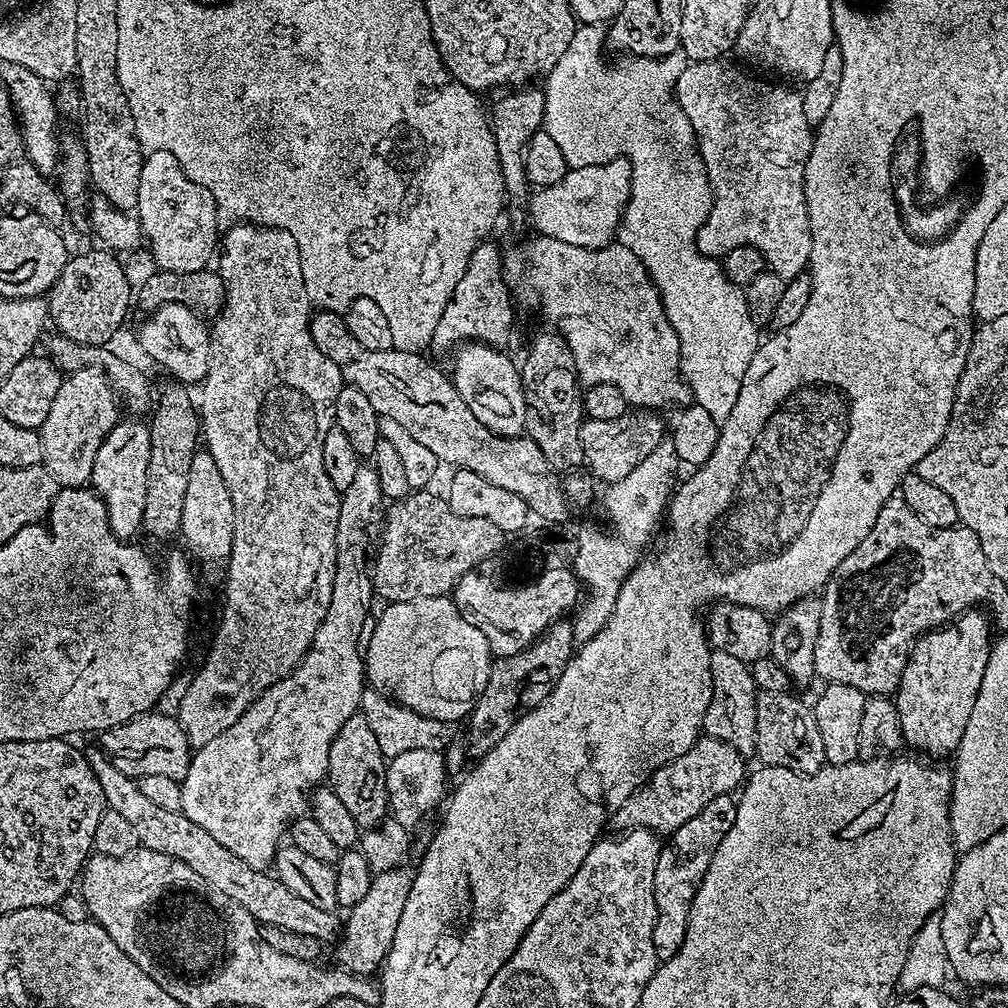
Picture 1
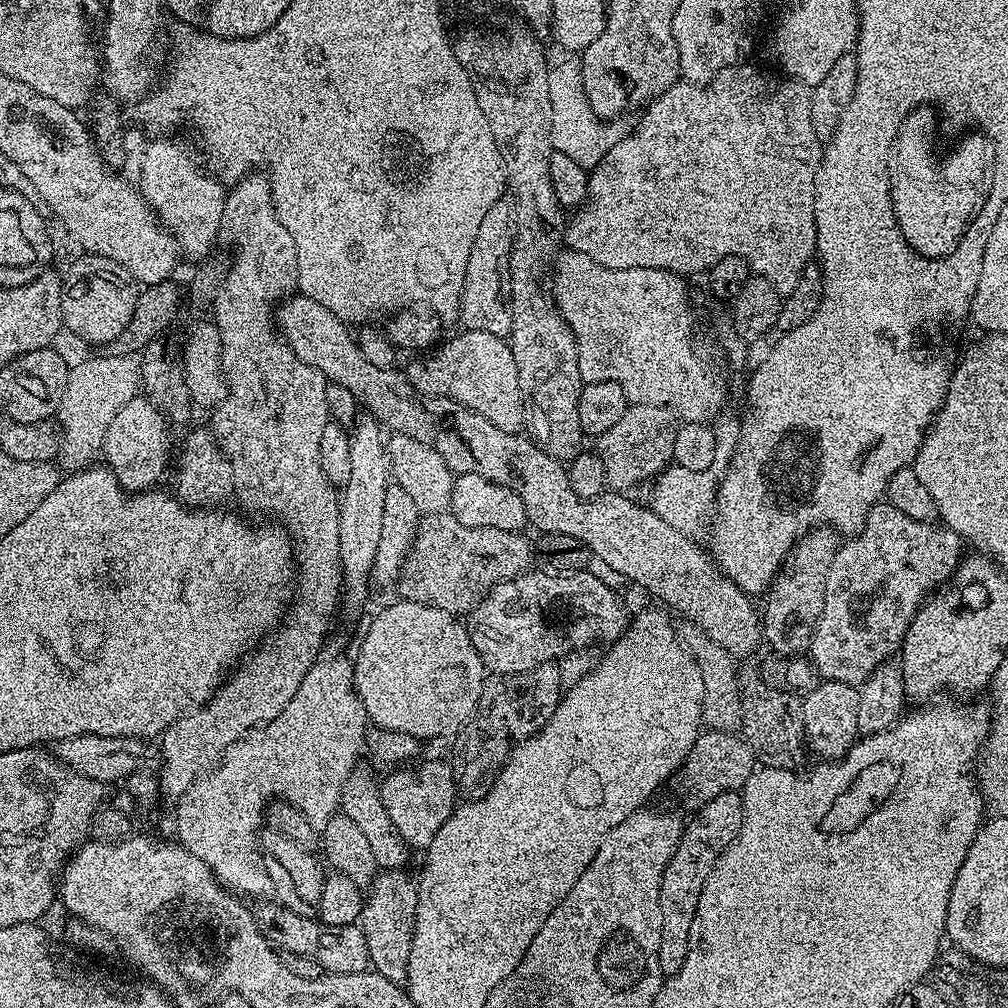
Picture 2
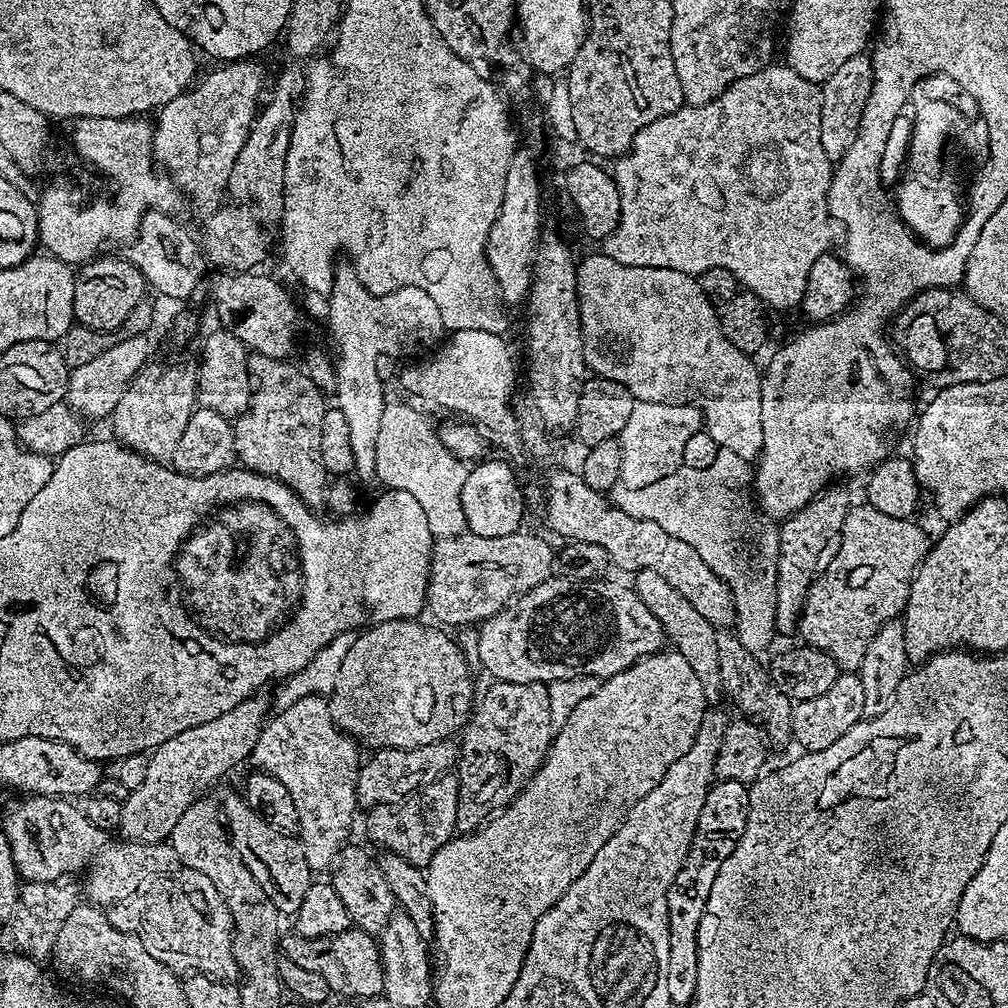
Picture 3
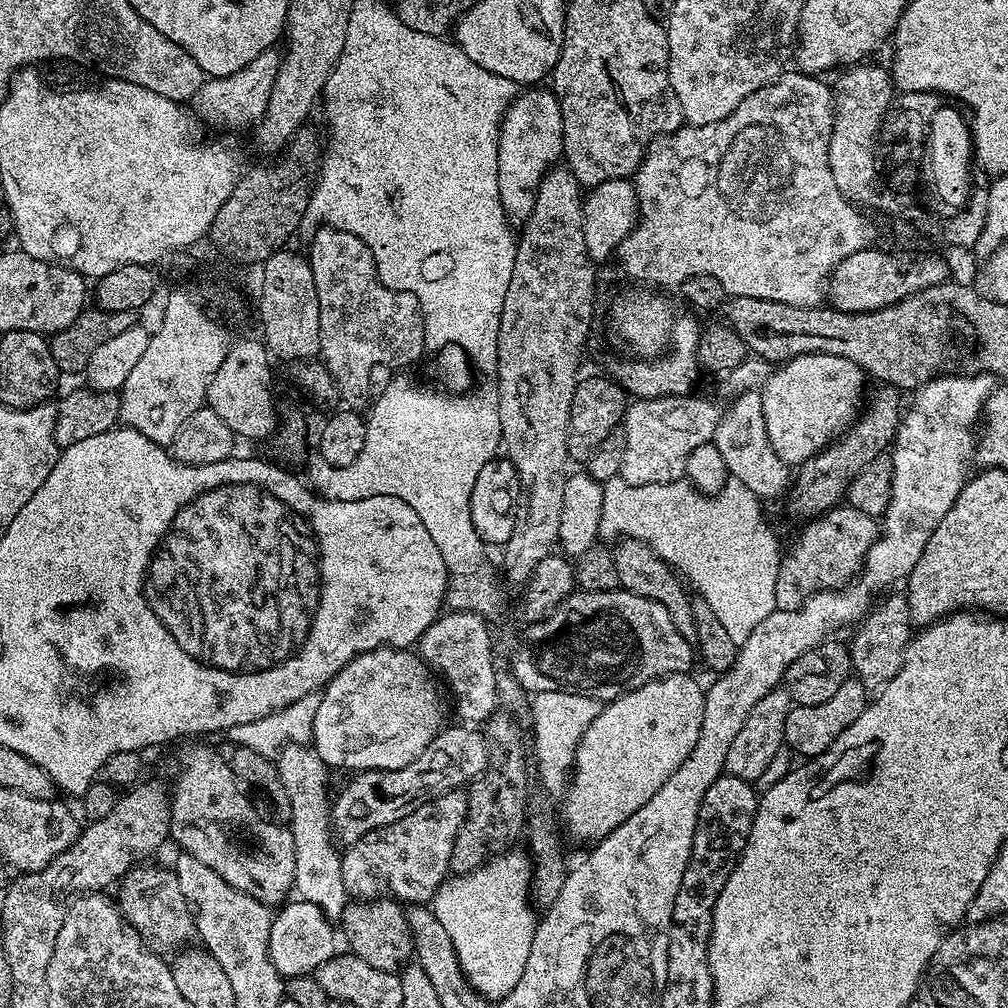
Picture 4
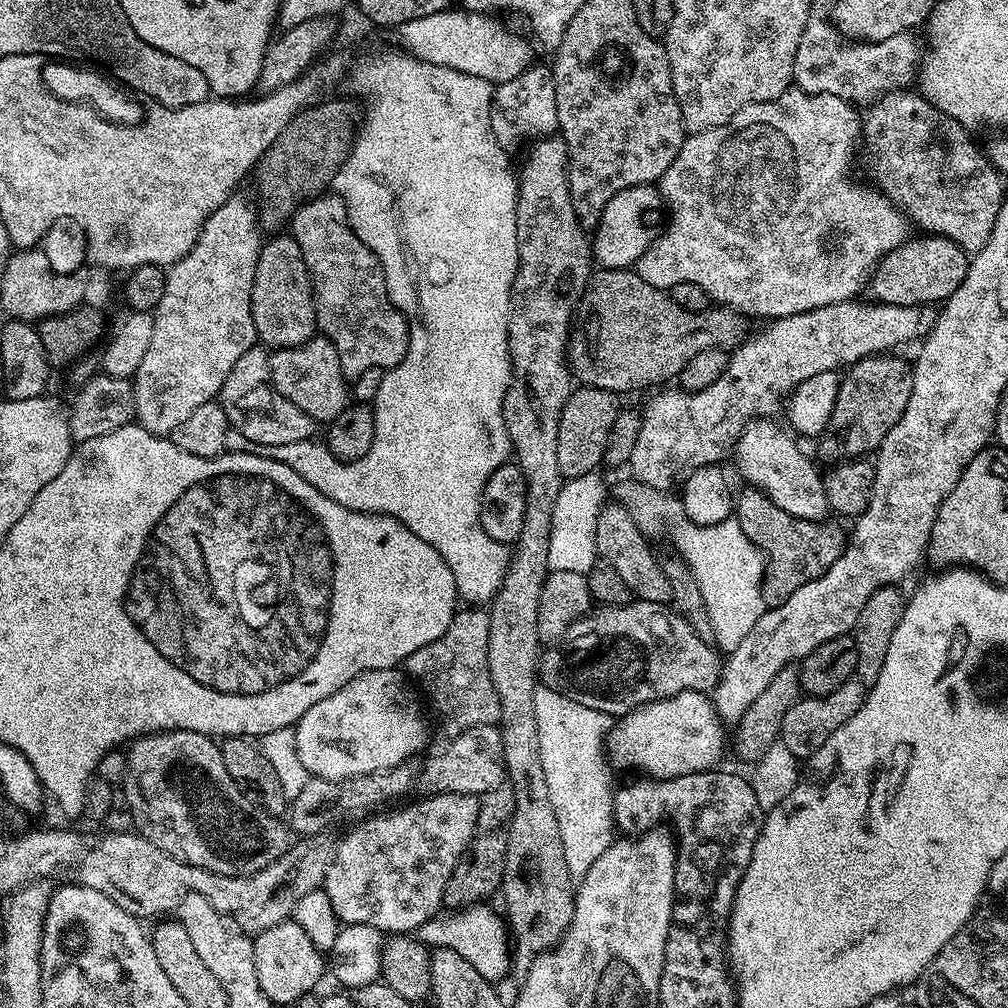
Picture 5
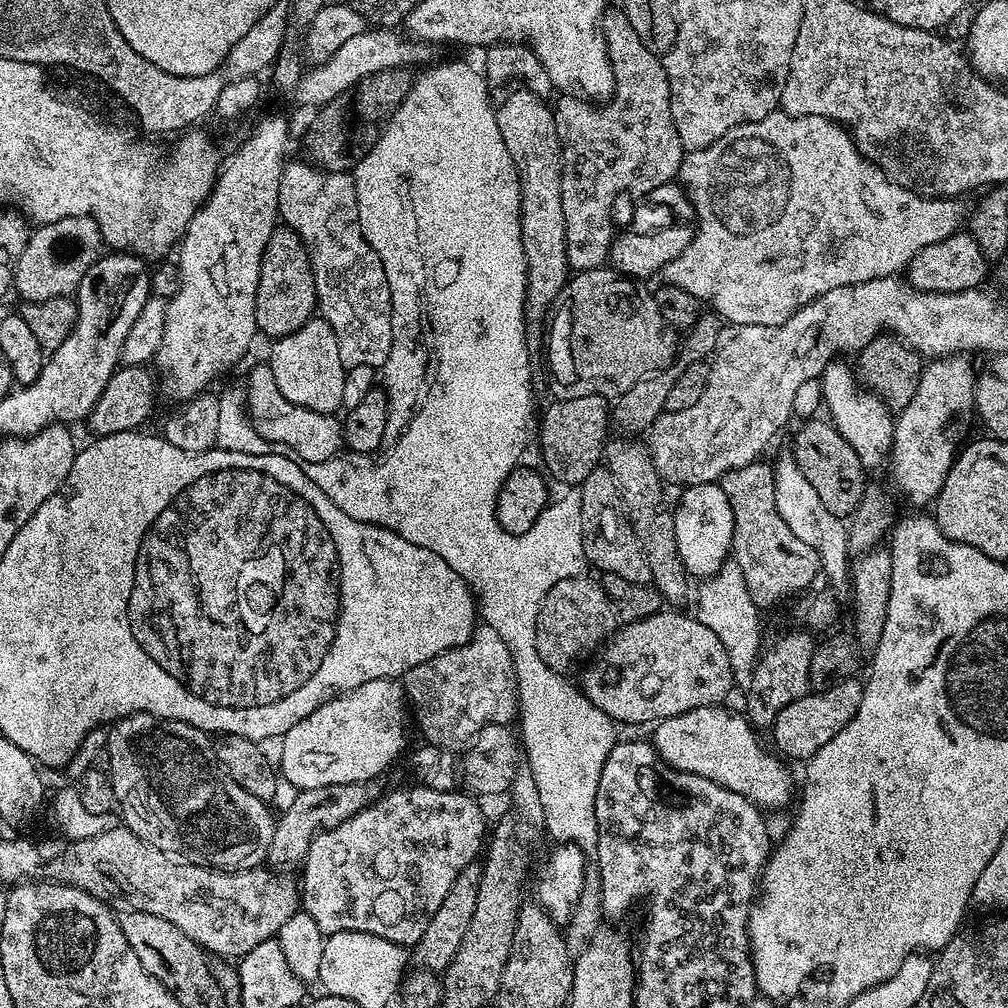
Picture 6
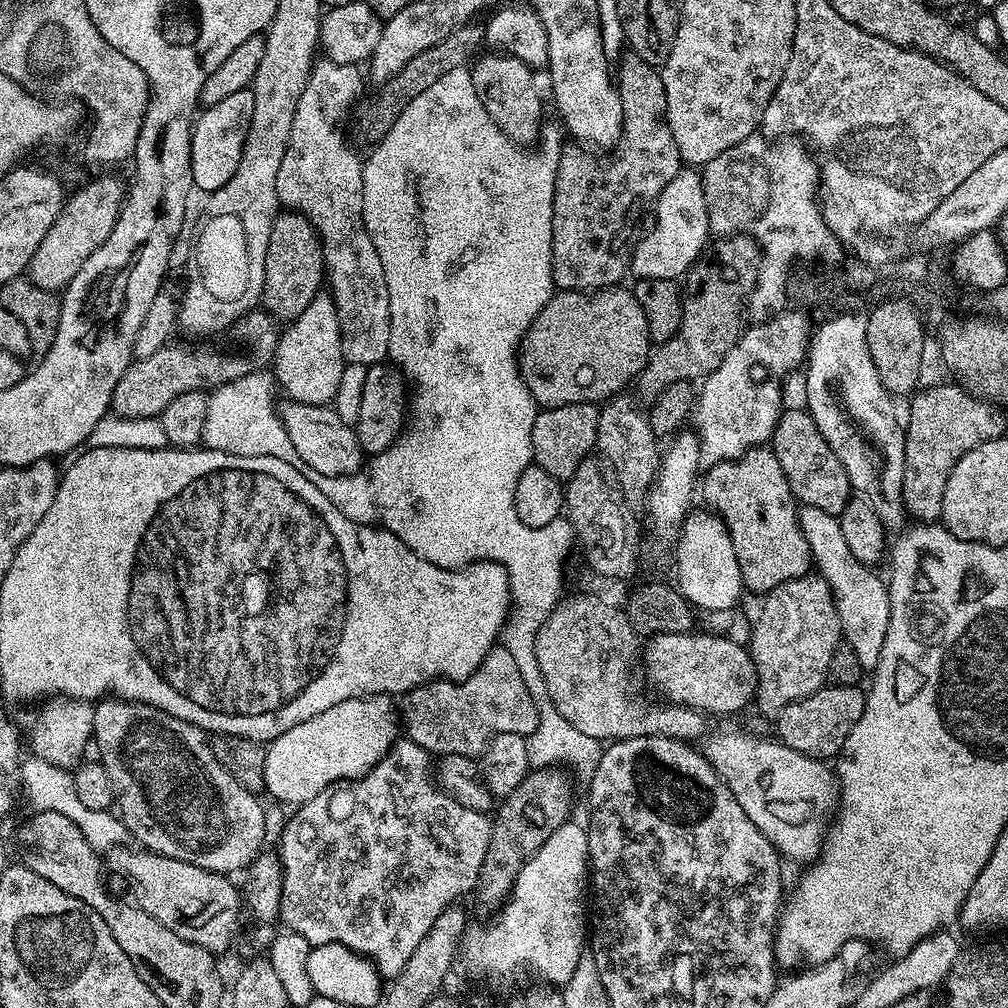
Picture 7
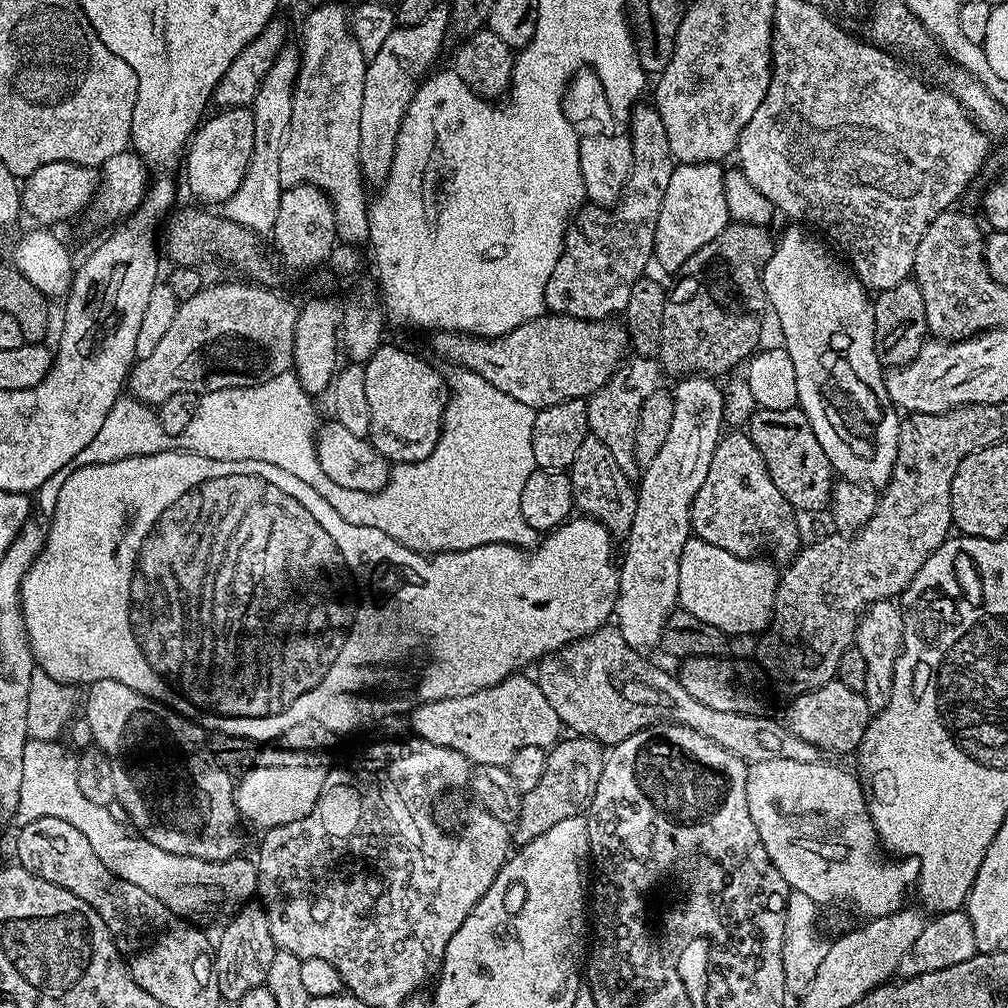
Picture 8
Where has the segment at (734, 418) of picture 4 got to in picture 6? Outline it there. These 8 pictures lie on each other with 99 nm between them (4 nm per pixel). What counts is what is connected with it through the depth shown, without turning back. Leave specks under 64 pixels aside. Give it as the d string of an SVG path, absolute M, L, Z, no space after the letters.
M784 454L774 460L774 482L776 483L776 509L778 514L782 514L782 522L790 526L790 530L797 538L802 538L806 546L810 546L820 558L820 570L832 584L836 584L840 579L847 577L850 572L850 549L848 546L849 525L843 519L830 510L826 510L826 505L822 498L818 498L814 486L806 480L806 474L798 466L798 462L790 454Z

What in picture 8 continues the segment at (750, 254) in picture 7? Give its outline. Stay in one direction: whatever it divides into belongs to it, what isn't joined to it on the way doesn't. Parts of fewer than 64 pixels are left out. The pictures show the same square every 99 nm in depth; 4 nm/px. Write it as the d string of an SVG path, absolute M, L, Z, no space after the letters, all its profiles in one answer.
M730 222L722 234L718 234L718 238L706 242L698 254L684 263L682 271L675 277L676 285L667 289L662 310L662 342L658 363L665 373L673 372L676 378L693 374L720 378L735 364L743 365L761 347L764 308L766 312L762 269L772 256L774 247L774 236L768 231L763 224Z

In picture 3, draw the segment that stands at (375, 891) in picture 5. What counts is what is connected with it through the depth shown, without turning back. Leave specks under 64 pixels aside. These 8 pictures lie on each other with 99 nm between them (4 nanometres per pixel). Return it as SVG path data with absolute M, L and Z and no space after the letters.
M449 774L439 776L432 784L420 789L414 796L408 797L402 804L395 805L394 810L388 810L385 816L380 816L372 825L369 826L368 832L372 835L372 840L376 844L381 844L384 850L387 850L393 856L400 856L403 860L417 866L427 866L436 854L448 840L453 839L457 831L456 815L458 814L458 782L456 776Z

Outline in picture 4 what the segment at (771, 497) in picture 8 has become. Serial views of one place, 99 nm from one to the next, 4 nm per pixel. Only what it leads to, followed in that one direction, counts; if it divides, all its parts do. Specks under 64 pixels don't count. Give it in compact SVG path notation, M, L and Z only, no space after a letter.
M847 506L831 508L823 516L807 521L792 549L783 553L780 561L779 592L776 603L780 606L799 606L816 592L845 587L859 573L864 555L878 535L878 524L873 517Z

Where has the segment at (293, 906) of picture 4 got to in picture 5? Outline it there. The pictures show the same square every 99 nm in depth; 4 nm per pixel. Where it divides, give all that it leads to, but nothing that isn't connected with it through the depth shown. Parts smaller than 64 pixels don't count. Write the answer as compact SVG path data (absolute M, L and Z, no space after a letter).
M295 919L283 920L278 926L270 926L270 930L255 933L252 940L252 958L254 974L258 974L258 986L267 1000L273 1005L295 1005L303 996L313 991L315 984L324 976L324 960L321 949L310 942L308 932L302 930Z

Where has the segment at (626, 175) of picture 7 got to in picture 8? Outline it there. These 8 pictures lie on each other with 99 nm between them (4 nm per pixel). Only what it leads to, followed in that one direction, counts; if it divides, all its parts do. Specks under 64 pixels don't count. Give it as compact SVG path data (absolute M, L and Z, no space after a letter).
M640 102L632 112L632 173L624 186L624 193L611 210L600 206L584 206L569 223L564 235L564 254L546 282L544 307L549 313L577 317L579 320L605 320L622 314L626 302L630 302L630 286L649 271L648 263L654 260L654 234L658 226L658 214L662 210L662 198L666 198L666 186L670 186L670 174L674 161L670 154L670 142L666 142L666 126L651 103Z

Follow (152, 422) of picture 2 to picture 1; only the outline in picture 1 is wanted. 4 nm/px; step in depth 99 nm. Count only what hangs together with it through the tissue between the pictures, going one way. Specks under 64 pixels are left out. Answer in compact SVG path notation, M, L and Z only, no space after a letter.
M121 419L106 434L94 458L90 481L96 495L102 498L110 522L110 530L117 539L128 542L142 528L142 510L146 510L146 470L150 467L150 427L143 419Z

